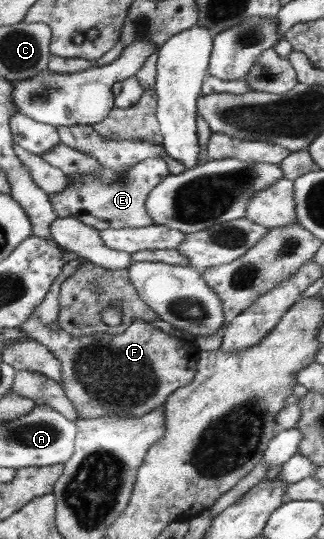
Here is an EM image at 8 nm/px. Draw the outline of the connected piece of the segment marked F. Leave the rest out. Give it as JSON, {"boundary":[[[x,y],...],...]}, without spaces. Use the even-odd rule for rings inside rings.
{"boundary":[[[76,258],[65,263],[45,298],[19,328],[23,334],[46,346],[57,357],[63,372],[60,385],[80,418],[142,418],[159,406],[164,406],[177,388],[193,380],[201,350],[195,341],[175,338],[141,319],[133,319],[127,330],[116,335],[91,333],[77,337],[61,330],[57,324],[61,285],[75,274],[79,266],[80,262]]]}

